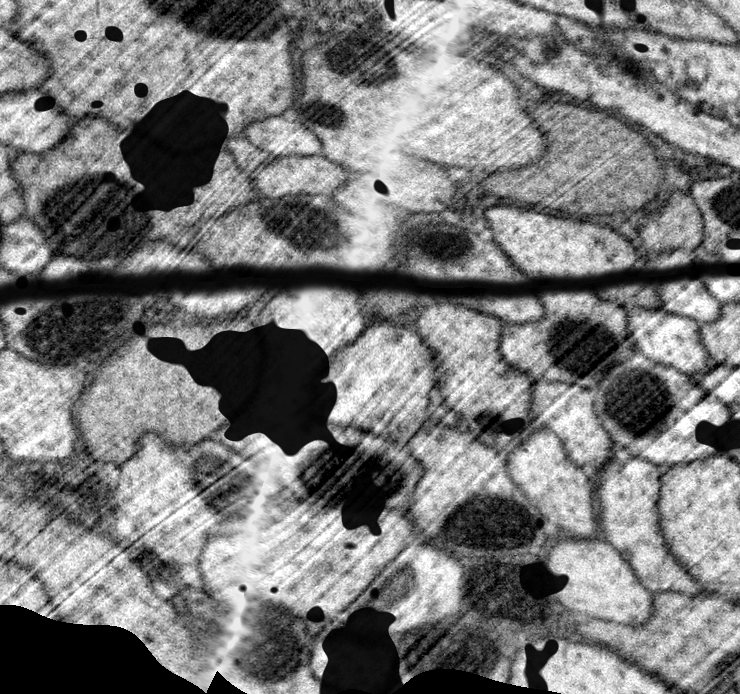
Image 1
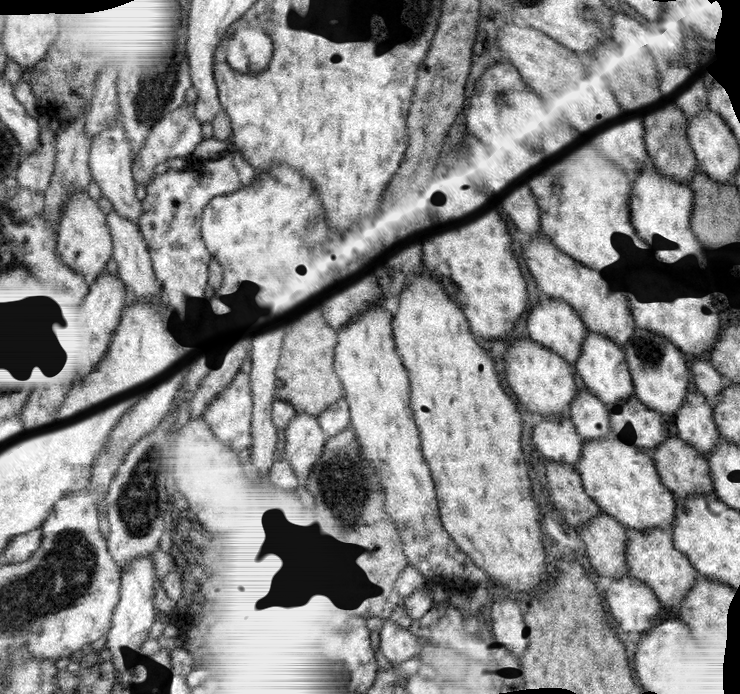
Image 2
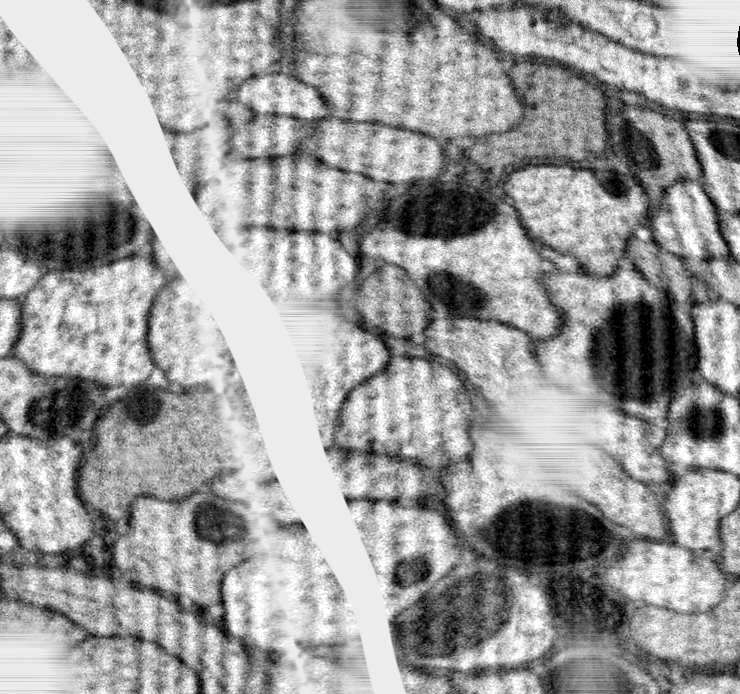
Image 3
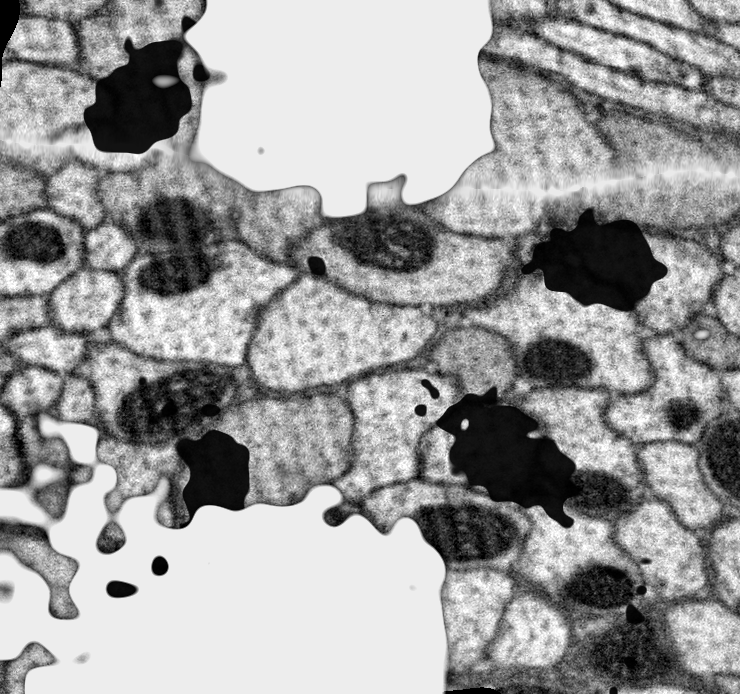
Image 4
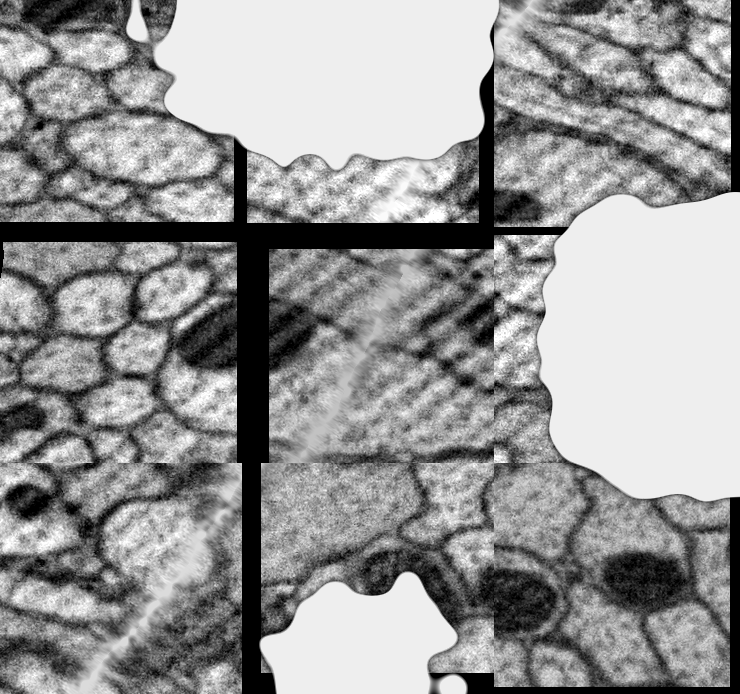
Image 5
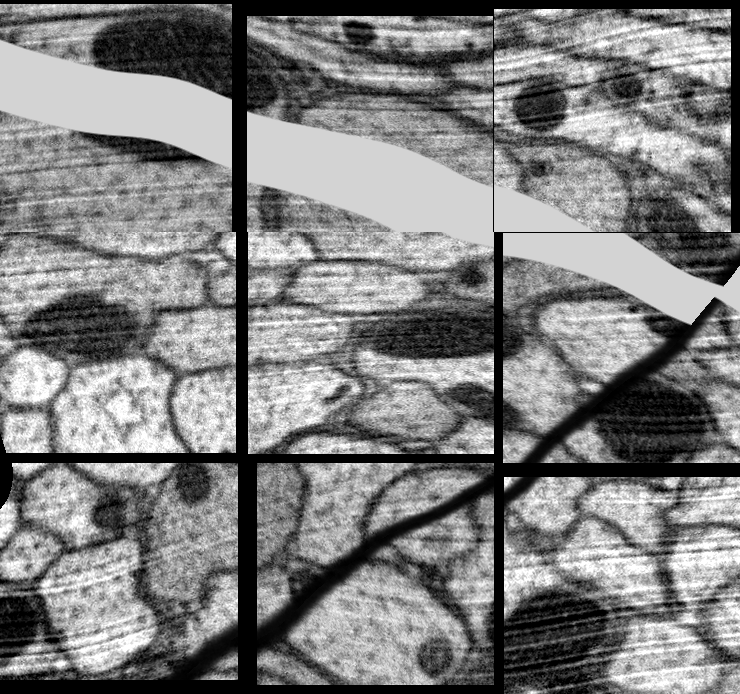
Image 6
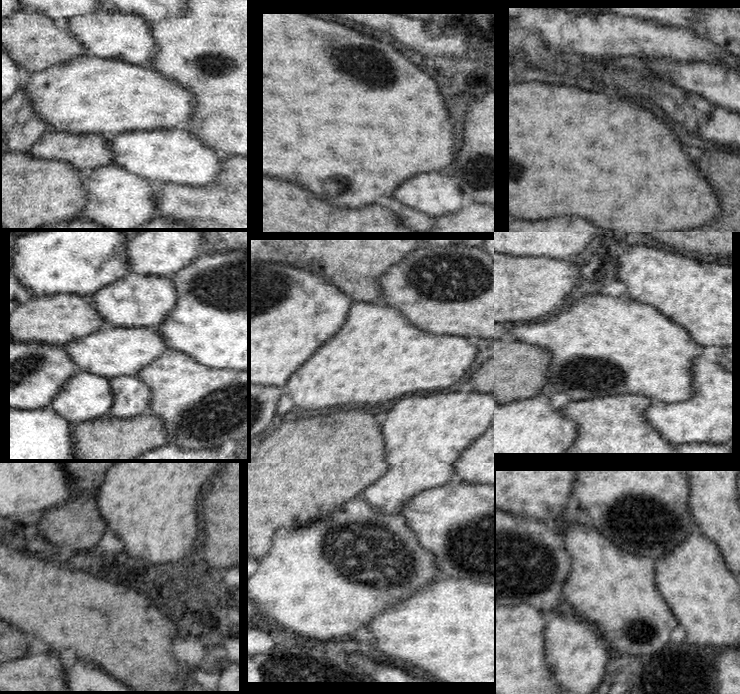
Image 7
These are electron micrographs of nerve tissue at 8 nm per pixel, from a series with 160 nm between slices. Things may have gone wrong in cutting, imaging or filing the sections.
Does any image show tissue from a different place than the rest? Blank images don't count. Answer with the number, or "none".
2

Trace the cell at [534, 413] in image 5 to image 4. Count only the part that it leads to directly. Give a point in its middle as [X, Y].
[483, 361]

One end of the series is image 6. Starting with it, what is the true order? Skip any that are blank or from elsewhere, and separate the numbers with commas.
6, 3, 1, 4, 7, 5

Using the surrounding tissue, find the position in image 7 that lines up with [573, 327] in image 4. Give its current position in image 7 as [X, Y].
[599, 340]

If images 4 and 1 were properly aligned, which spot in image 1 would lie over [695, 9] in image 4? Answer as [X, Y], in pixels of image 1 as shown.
[668, 3]

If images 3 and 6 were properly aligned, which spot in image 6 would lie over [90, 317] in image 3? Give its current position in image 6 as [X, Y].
[129, 406]

